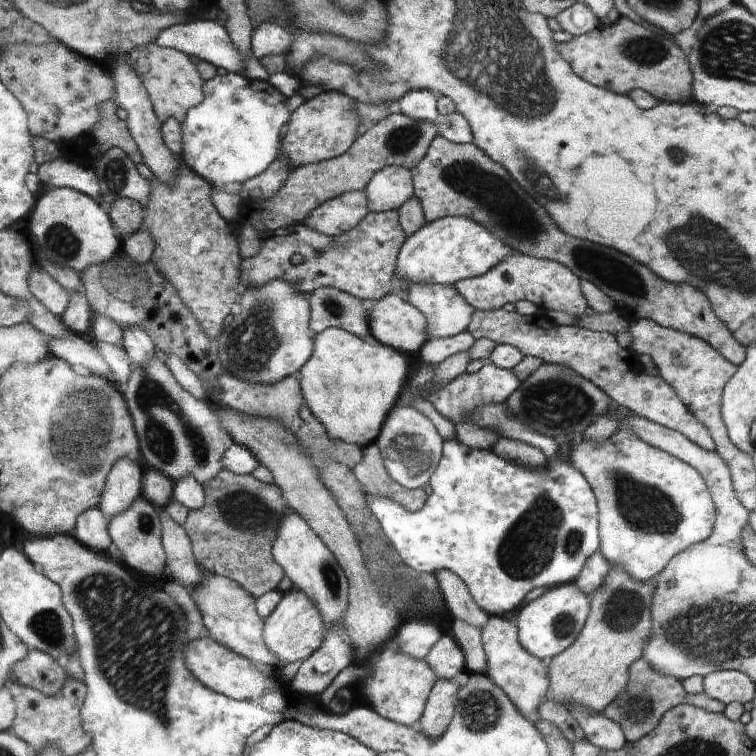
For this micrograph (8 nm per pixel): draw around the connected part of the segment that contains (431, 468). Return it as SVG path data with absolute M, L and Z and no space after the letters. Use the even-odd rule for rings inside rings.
M400 405L388 414L388 422L384 422L384 434L376 438L378 446L384 446L384 464L386 472L392 479L409 489L424 487L434 476L438 468L438 460L442 454L442 438L436 432L432 420L410 405Z

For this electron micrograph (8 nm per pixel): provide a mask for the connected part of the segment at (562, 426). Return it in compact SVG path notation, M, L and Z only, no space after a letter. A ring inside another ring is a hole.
M542 363L507 398L507 411L524 429L554 438L558 444L572 443L582 436L593 416L602 414L612 401L593 382L572 370L572 367Z

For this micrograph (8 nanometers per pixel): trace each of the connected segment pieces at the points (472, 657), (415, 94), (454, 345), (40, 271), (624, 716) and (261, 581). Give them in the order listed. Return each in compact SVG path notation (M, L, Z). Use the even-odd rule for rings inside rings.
M457 618L453 620L452 632L464 651L466 672L487 675L487 653L483 646L481 628Z
M412 89L393 109L409 117L434 123L440 115L436 110L436 101L436 96L428 89Z
M467 330L451 337L429 338L420 349L421 360L439 366L453 354L470 350L475 344L475 337Z
M33 266L31 272L31 289L44 306L52 314L62 316L62 313L69 305L69 292L63 286L60 286L56 279L51 277L42 267Z
M640 658L632 664L629 670L627 688L603 710L603 713L614 722L617 722L623 728L627 742L634 744L658 728L659 722L662 721L667 710L688 703L711 713L723 713L727 708L726 704L713 699L704 691L694 694L694 696L690 696L690 693L686 694L680 680L676 680L676 677L672 675L660 674L652 668L648 661Z
M223 469L204 486L206 501L201 509L189 511L183 527L188 533L193 555L206 569L217 575L234 579L256 598L274 590L284 576L284 569L275 561L271 548L274 544L280 517L290 508L283 497L283 491L275 484L260 482L250 475L235 475ZM238 554L244 554L242 576L238 576Z

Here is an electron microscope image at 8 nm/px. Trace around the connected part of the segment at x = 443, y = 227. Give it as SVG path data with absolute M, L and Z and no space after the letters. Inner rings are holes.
M452 215L427 222L406 238L399 250L395 275L398 275L397 279L403 277L411 282L453 285L455 282L487 273L510 253L512 250L507 244L471 216L466 218Z

